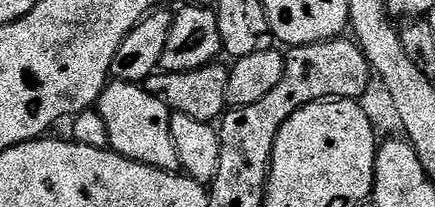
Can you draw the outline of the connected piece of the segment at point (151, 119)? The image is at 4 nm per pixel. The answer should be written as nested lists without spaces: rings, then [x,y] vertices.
[[[112,80],[101,89],[98,109],[102,121],[106,123],[106,133],[110,136],[108,145],[115,154],[159,170],[180,170],[174,136],[170,136],[173,113],[162,100],[158,100],[158,96],[150,96],[143,85]]]

